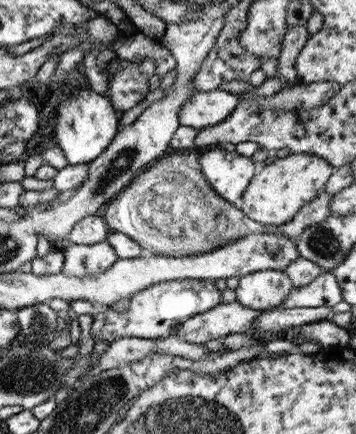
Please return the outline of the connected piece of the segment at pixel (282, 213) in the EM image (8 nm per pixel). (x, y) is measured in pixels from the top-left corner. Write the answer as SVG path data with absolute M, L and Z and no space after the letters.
M296 153L276 158L258 167L239 199L240 210L253 221L264 226L280 226L288 222L305 203L324 192L323 186L334 172L324 159L315 154Z

